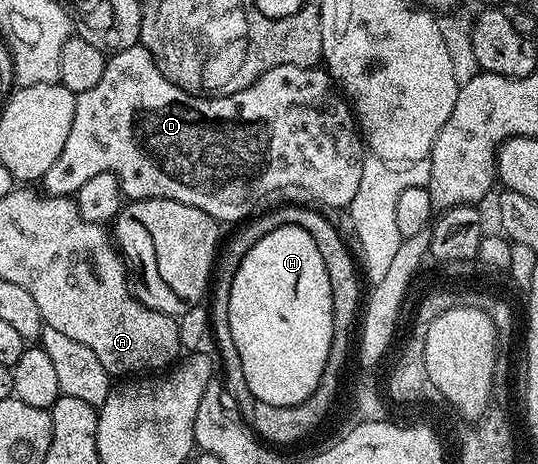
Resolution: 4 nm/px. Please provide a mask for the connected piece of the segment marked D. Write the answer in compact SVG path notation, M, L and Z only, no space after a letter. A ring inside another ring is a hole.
M136 45L129 49L121 49L114 52L107 59L105 69L101 73L101 81L93 85L93 89L85 89L85 93L76 95L75 112L73 113L73 129L69 129L69 137L65 140L65 149L61 149L61 157L53 161L49 173L45 173L41 180L41 187L48 195L74 196L75 192L85 185L85 181L90 181L92 177L97 177L97 173L113 173L119 179L119 184L124 196L128 200L136 199L172 199L185 205L193 205L193 209L201 209L209 213L220 224L238 225L250 220L251 215L258 207L263 207L267 203L270 195L275 195L278 191L300 191L312 204L323 207L343 207L350 208L353 197L357 193L357 184L361 182L361 169L365 158L365 144L361 138L361 132L356 124L354 114L344 96L335 85L334 79L327 74L326 70L319 67L294 67L293 65L281 65L277 69L269 69L260 79L253 81L240 91L233 91L226 95L213 95L204 97L201 95L190 95L188 91L183 91L177 85L173 85L157 69L153 57L144 49L142 45Z

